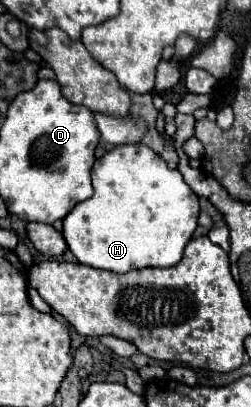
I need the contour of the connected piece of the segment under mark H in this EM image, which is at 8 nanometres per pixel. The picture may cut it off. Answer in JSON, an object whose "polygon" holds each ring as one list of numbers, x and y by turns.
{"polygon":[[137,143,119,145,107,151,95,161,91,177,93,197,77,203,63,219,63,237,79,263,113,273,127,273,145,267,173,267,177,261,181,261,183,249,197,227,199,197,187,187,183,175,177,169,169,169,153,149]]}

